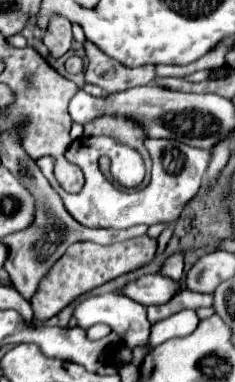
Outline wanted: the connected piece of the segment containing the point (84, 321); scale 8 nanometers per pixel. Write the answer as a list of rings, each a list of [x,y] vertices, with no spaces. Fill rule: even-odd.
[[[90,296],[76,306],[74,318],[84,330],[94,324],[112,326],[112,330],[120,334],[130,348],[142,346],[148,340],[146,308],[126,296]]]

